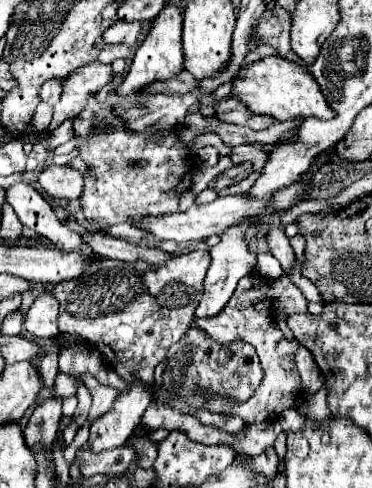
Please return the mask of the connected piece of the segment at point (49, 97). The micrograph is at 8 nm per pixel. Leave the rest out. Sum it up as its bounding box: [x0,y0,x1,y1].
[39,78,61,106]

